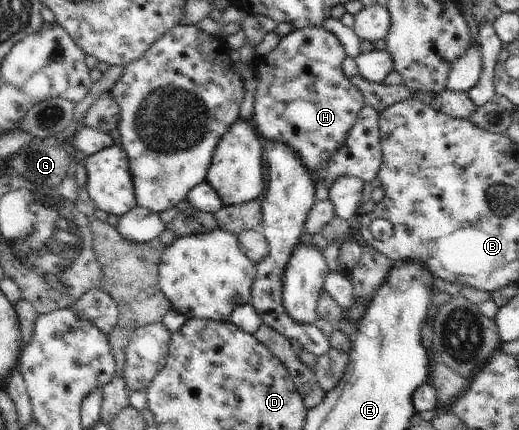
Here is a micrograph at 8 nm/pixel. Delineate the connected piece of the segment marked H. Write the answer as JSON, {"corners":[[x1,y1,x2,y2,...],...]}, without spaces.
{"corners":[[321,26,306,27,283,37,278,47,266,57,259,57,255,65,258,89,253,106,253,123,258,136,264,137,268,143,277,140,290,145,302,157,302,163,315,182,322,179,322,171,330,163,332,153,342,147,346,133,358,117,358,111,365,105,362,93,345,77,342,63,346,57,344,45,336,35]]}

